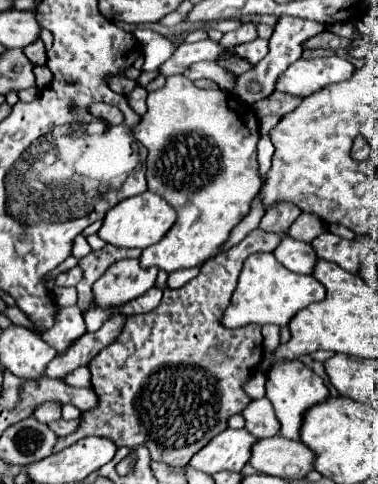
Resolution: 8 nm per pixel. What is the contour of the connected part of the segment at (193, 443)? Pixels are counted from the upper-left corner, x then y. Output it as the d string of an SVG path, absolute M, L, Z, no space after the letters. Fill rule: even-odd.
M254 230L238 246L208 260L200 274L182 288L164 290L160 304L148 314L126 316L122 332L88 364L92 372L92 388L98 396L98 404L92 410L80 414L80 426L76 432L58 438L54 452L62 452L86 436L110 438L116 446L146 446L150 458L166 462L170 466L186 466L190 458L200 452L214 436L228 428L228 418L244 410L250 404L250 396L244 392L244 384L264 358L260 326L244 326L242 330L224 330L220 326L222 312L226 310L230 296L236 288L242 262L254 252L274 252L282 236ZM184 366L196 366L208 374L176 374Z

